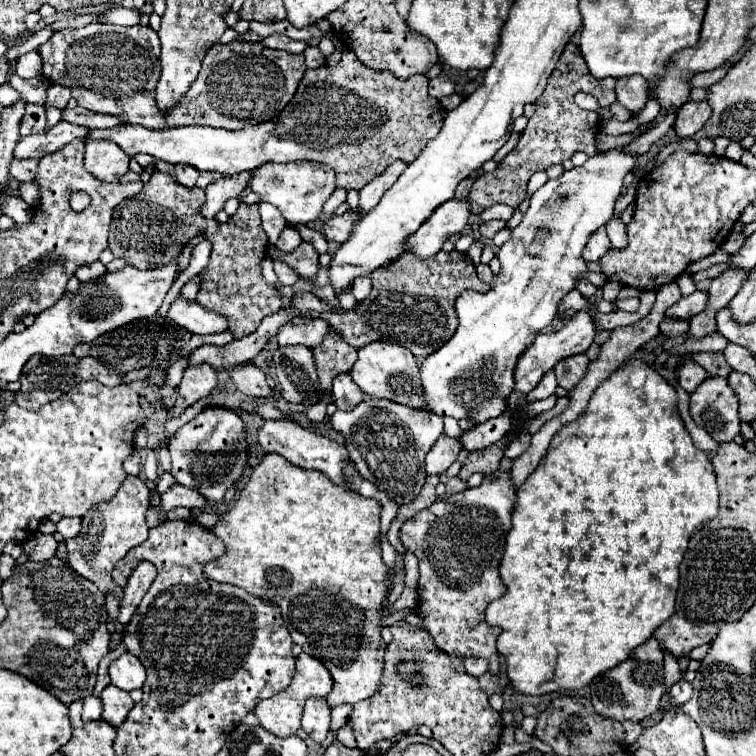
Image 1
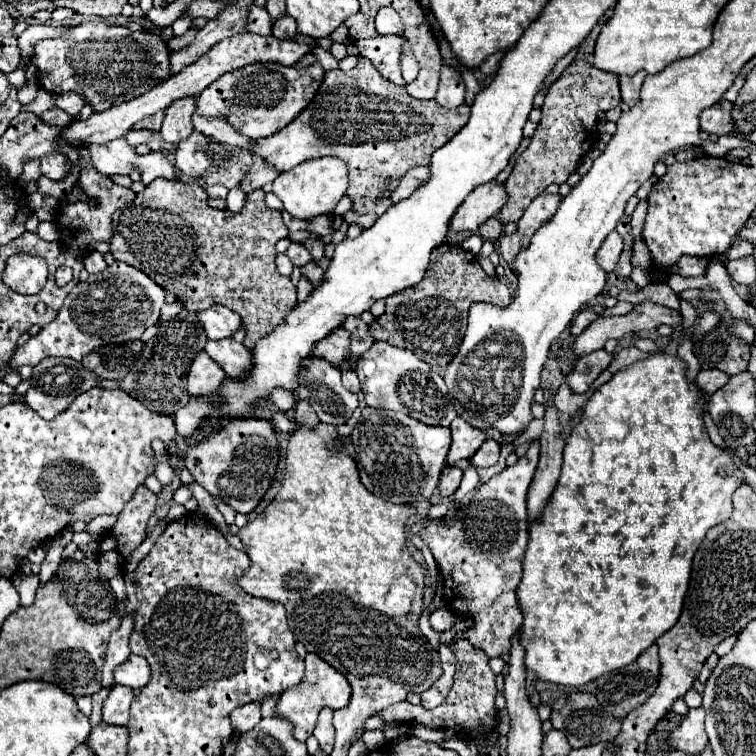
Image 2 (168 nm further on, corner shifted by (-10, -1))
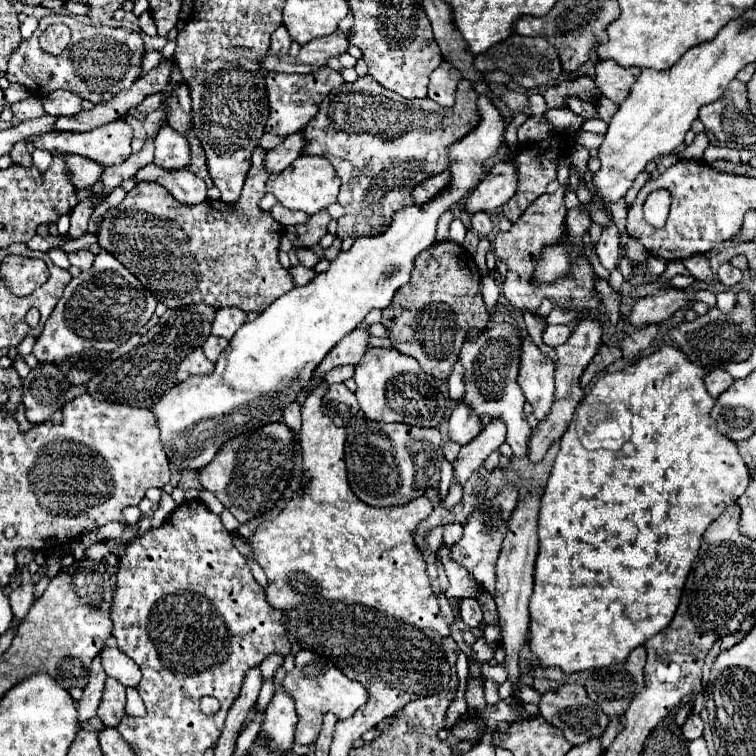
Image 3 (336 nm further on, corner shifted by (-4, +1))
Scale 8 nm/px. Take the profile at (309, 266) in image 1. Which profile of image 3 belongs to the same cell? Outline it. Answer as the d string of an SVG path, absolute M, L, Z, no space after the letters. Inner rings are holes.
M318 211L318 213L314 213L310 217L310 221L306 221L306 225L286 227L286 237L292 241L294 247L306 247L306 249L310 249L326 233L328 223L330 223L328 211Z

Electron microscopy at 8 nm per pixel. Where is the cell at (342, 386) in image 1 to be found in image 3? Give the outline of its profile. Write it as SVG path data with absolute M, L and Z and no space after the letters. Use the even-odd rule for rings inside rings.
M342 365L342 367L336 367L330 373L326 373L324 381L328 381L328 383L344 383L352 375L354 375L354 367L352 365Z

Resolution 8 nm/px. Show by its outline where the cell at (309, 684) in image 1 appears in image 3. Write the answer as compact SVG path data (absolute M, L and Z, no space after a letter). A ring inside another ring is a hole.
M304 649L298 651L294 671L286 673L282 687L286 693L294 697L294 703L296 703L296 713L298 713L296 743L298 745L310 745L314 737L318 737L318 729L320 729L324 713L334 713L336 717L346 719L368 699L368 693L360 683L350 681L340 669L330 665L326 659Z

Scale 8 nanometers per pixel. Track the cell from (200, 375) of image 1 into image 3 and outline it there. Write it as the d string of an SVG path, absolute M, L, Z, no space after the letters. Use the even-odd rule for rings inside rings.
M194 349L178 367L178 381L186 381L192 375L208 375L214 371L214 363L210 363L202 349Z

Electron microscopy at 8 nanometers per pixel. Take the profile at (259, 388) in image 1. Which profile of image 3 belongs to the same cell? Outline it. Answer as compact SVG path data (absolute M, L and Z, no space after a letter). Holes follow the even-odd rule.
M210 335L210 337L206 339L206 343L204 343L204 347L202 347L202 349L204 349L204 355L206 355L212 363L216 363L218 355L220 355L226 347L228 347L228 341L226 341L226 339Z

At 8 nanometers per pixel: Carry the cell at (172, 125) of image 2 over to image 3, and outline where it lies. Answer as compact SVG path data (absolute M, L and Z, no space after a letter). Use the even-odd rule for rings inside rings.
M162 125L156 139L156 165L164 169L184 169L190 163L188 141L170 125Z

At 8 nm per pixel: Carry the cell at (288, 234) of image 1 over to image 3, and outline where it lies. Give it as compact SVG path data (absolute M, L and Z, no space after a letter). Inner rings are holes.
M296 249L296 257L304 267L314 267L318 263L318 257L310 249Z

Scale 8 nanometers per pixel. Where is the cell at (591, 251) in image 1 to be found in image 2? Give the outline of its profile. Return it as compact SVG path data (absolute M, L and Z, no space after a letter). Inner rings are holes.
M612 231L612 233L604 239L602 247L598 249L596 261L598 261L598 265L600 265L606 273L610 273L610 271L614 271L620 253L622 253L622 237L618 235L618 231Z

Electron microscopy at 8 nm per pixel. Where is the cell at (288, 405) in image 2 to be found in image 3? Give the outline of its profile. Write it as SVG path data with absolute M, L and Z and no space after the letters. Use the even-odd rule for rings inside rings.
M296 401L284 409L284 423L294 431L300 429L300 405Z

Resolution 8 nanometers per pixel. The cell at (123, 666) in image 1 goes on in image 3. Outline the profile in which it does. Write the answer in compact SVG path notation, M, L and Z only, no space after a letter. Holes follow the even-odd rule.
M116 645L104 647L100 657L102 657L102 665L104 665L104 671L108 677L118 679L124 687L138 685L138 681L140 681L138 665L126 653L122 653Z

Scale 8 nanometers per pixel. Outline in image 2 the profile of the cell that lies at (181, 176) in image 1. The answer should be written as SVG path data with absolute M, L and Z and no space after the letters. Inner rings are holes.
M194 131L176 149L176 167L190 177L200 177L210 167L210 159L204 155L204 149L196 143L196 139L204 139L204 135Z

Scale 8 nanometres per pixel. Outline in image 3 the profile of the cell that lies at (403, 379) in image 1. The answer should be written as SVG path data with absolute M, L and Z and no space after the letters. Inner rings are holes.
M370 347L364 353L362 361L356 365L354 381L358 385L356 397L358 397L358 403L360 403L360 409L366 413L368 419L374 419L374 421L398 421L398 423L418 425L418 427L436 427L444 419L448 403L446 403L446 397L436 387L436 379L430 377L428 373L424 373L414 357L402 355L396 349Z

